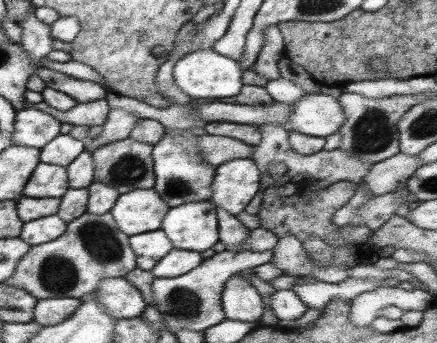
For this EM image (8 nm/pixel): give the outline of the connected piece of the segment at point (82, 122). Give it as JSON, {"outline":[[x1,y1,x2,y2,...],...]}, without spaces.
{"outline":[[99,99,87,103,77,103,73,108,66,111,60,111,56,108,51,108,48,104,41,101,39,103,29,102,27,100,23,104,24,109,36,107,37,110,42,110,53,114,56,119,62,123,72,124,73,126,101,126,107,118,109,105,106,99]]}

